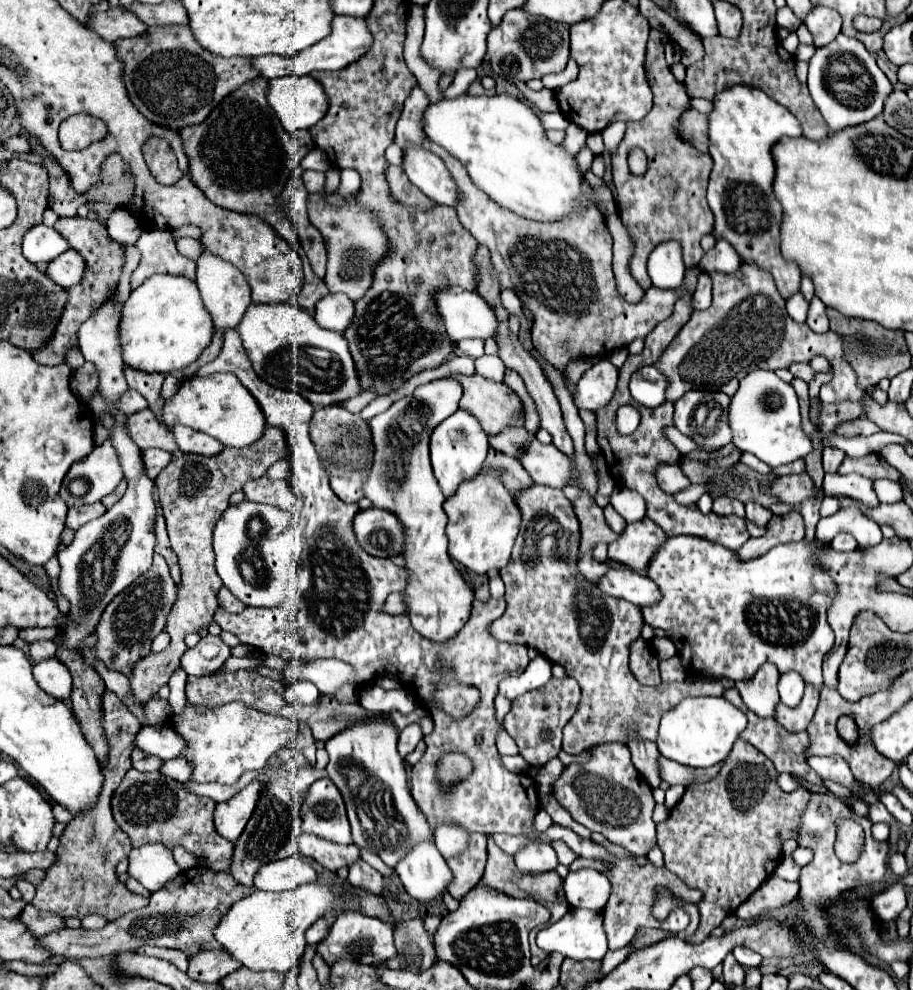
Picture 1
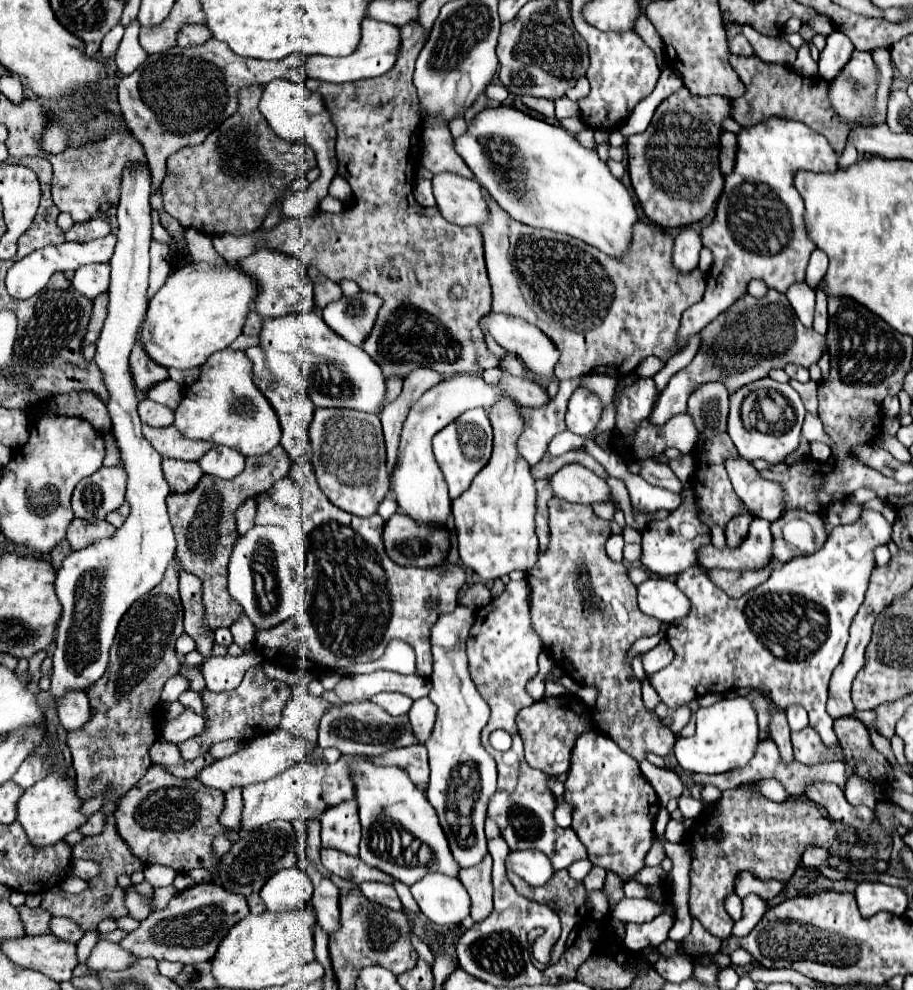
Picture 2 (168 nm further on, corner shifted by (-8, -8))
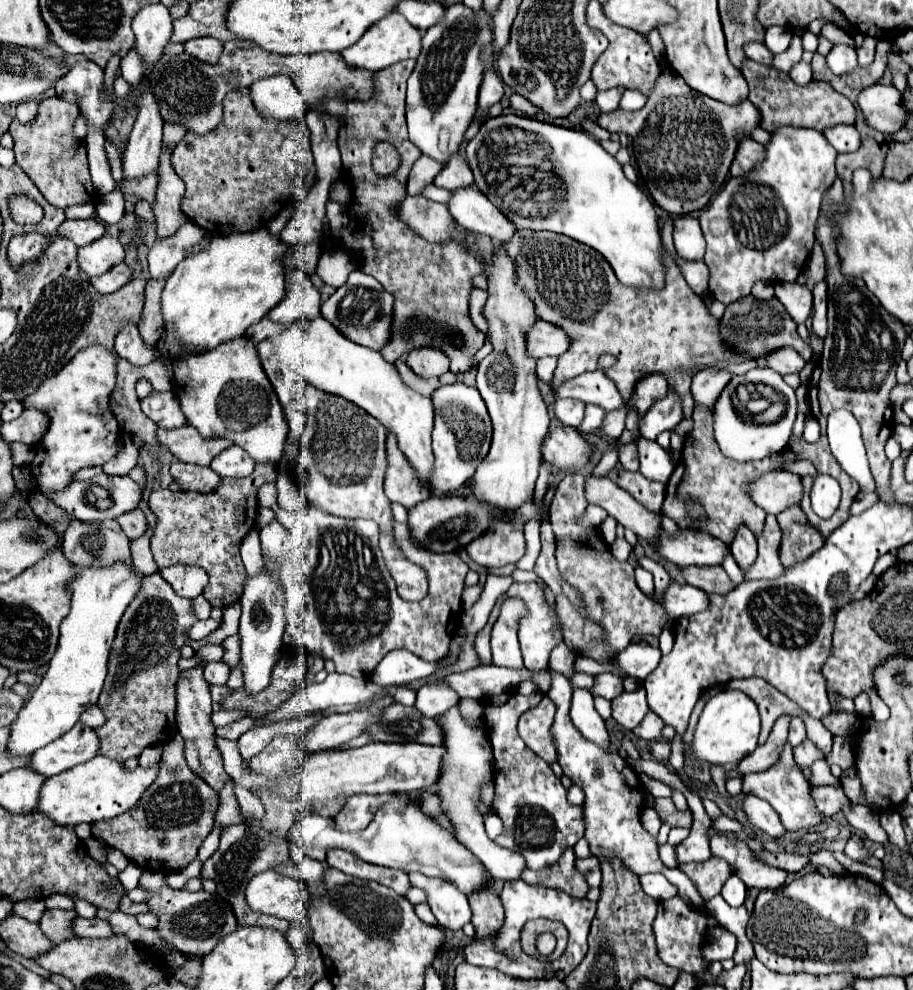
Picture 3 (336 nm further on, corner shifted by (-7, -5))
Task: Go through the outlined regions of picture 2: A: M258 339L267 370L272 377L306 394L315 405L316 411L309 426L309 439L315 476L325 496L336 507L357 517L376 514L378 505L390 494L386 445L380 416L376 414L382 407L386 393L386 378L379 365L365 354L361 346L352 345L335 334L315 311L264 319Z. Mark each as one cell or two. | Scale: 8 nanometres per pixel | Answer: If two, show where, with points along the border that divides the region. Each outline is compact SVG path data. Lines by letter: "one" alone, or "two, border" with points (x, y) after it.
A: two, border (316, 408), (345, 407), (375, 414)

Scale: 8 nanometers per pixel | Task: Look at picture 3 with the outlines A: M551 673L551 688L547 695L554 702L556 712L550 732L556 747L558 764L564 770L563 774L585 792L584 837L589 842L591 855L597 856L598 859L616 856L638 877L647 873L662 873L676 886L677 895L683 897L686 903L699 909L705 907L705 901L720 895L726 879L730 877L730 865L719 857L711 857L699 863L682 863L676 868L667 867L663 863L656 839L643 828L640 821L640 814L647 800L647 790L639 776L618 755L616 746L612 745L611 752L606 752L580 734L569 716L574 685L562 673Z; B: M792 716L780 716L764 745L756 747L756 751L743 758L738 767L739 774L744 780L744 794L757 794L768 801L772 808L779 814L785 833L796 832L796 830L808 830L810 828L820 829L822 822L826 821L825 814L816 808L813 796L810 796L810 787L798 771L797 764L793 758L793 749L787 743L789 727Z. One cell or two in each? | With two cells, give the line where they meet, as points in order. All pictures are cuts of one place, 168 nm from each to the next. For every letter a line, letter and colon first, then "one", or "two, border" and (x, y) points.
A: two, border (679, 867), (678, 869), (697, 889), (697, 892), (704, 901)
B: two, border (786, 742), (781, 754), (772, 765), (766, 769), (751, 771), (742, 776)

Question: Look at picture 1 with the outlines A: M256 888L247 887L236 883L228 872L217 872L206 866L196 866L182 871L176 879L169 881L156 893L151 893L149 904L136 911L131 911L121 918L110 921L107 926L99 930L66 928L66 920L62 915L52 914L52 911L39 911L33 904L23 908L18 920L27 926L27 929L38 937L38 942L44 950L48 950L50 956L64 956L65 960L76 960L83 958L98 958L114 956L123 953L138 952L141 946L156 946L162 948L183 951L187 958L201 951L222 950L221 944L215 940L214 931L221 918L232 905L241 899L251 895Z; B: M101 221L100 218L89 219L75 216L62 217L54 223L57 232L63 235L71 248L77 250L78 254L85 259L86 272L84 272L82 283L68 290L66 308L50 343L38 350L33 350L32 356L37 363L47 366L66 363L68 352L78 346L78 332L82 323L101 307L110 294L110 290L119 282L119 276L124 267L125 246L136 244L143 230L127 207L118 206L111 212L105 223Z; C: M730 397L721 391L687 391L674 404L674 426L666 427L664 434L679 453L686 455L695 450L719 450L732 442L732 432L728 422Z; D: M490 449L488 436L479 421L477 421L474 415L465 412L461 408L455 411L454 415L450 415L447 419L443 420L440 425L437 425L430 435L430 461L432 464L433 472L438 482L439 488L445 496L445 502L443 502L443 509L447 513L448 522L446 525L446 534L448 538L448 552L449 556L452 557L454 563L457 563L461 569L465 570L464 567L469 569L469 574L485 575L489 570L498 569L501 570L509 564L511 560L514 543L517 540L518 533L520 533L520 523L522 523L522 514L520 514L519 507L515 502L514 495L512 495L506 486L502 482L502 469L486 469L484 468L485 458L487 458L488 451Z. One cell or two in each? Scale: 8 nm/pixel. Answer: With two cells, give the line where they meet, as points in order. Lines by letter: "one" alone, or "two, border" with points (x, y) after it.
A: two, border (66, 928), (51, 931), (38, 938)
B: two, border (105, 223), (107, 233), (124, 246)
C: two, border (674, 426), (692, 438), (702, 448)
D: two, border (483, 467), (473, 477), (464, 481), (449, 497), (445, 498)

